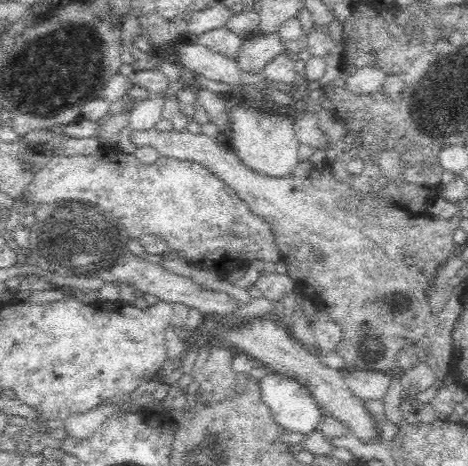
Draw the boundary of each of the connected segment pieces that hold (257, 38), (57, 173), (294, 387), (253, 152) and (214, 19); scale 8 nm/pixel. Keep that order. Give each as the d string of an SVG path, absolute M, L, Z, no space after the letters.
M256 32L245 39L237 62L247 72L263 72L266 64L284 50L279 33Z
M105 145L101 148L98 148L92 154L78 154L78 156L53 156L50 159L48 164L45 164L41 169L35 171L33 179L26 185L26 188L19 194L18 198L14 198L15 202L34 202L34 204L44 204L49 202L58 202L58 201L82 201L93 205L96 208L100 208L104 212L110 212L110 214L119 221L121 225L127 230L127 234L131 239L138 239L140 235L143 234L153 234L154 236L159 236L166 242L167 250L164 252L179 252L182 255L182 259L186 261L190 266L199 266L202 269L208 269L216 274L218 274L221 279L225 279L228 274L236 267L245 267L245 265L250 265L251 262L256 259L270 262L279 262L282 261L282 253L278 248L277 236L273 233L272 225L269 221L262 219L261 216L258 216L252 212L252 209L242 200L233 188L230 188L229 185L221 179L221 177L216 176L213 172L210 172L205 166L198 164L194 161L183 161L175 159L174 157L164 157L161 156L158 159L158 162L154 164L142 164L138 158L133 154L128 154L124 150L114 150L110 149L109 145Z
M267 373L259 380L259 393L273 421L285 432L308 434L318 429L323 410L297 380Z
M245 101L231 108L229 118L232 138L228 146L246 166L269 177L291 176L299 162L298 150L301 146L293 129L294 118L264 113L259 105Z
M215 2L214 6L207 7L201 11L196 11L186 22L184 37L187 41L194 42L205 32L224 27L226 22L232 18L230 7L226 7L220 2Z

